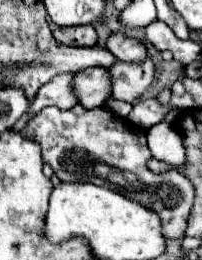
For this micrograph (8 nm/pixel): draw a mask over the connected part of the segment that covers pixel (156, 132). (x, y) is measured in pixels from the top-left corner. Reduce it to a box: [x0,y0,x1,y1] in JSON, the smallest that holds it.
[147,123,185,167]

